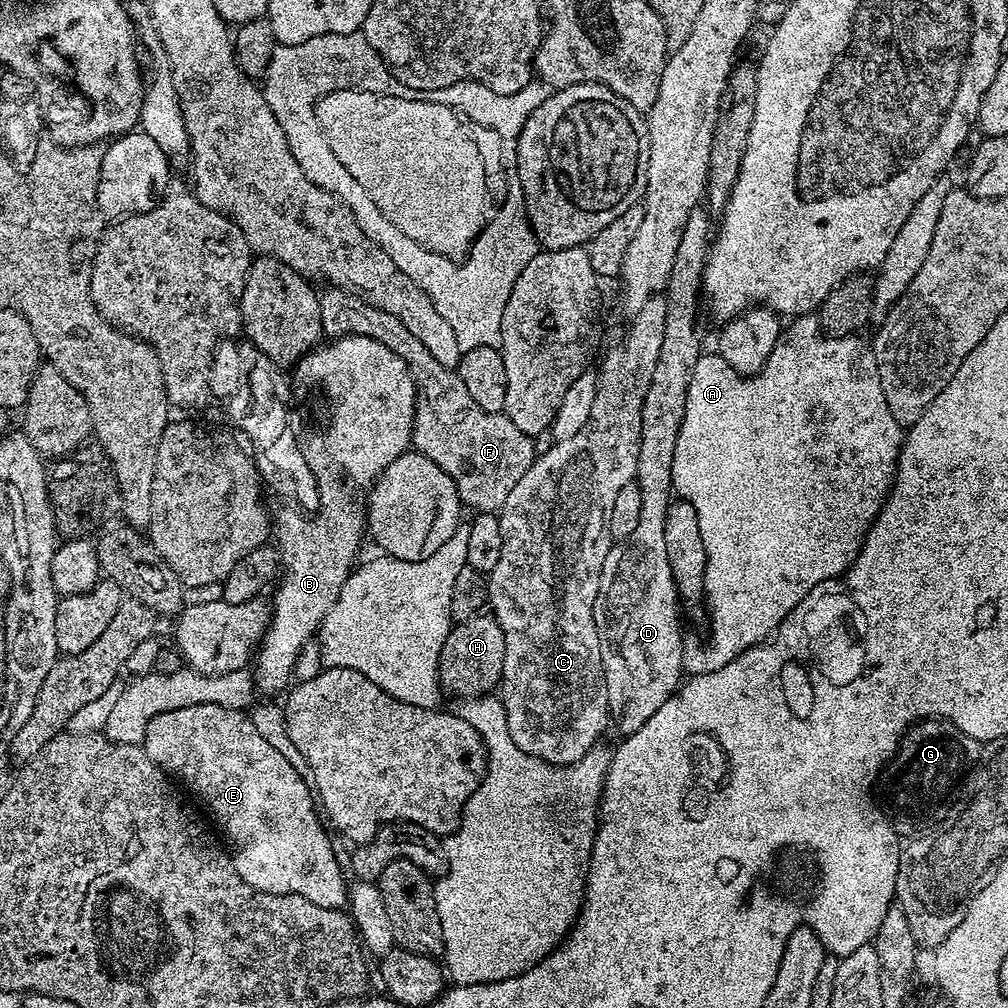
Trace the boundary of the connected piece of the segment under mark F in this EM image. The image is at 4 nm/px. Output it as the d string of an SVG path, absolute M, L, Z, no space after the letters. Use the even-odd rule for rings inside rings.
M325 287L325 292L319 293L320 297L320 317L324 326L324 335L328 338L339 338L341 336L365 336L374 338L382 342L398 358L402 358L408 364L408 372L412 376L412 382L418 389L419 399L416 401L416 415L412 417L412 442L411 447L417 452L421 452L430 462L434 462L450 478L456 487L456 493L460 496L461 505L468 504L477 513L490 512L499 509L510 490L514 490L516 483L530 470L534 459L532 452L533 437L527 436L518 426L514 426L511 415L504 412L482 412L471 410L467 412L464 407L469 407L472 395L470 390L462 382L462 378L455 371L446 370L438 358L394 314L390 314L381 308L375 308L373 304L367 304L360 297L351 294L345 294L343 291L334 287Z

